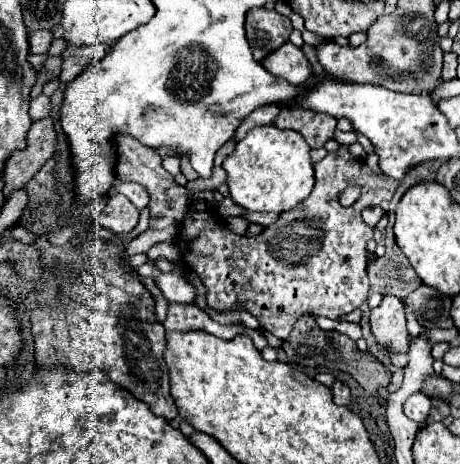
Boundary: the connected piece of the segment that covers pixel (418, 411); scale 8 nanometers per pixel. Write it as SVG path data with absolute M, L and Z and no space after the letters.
M415 392L413 396L407 398L407 402L403 406L403 412L405 412L407 418L411 418L411 420L421 424L427 418L429 408L431 408L431 400L423 392Z

